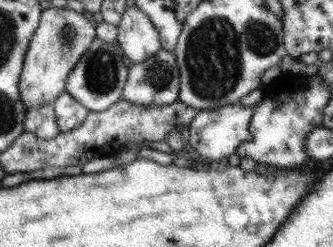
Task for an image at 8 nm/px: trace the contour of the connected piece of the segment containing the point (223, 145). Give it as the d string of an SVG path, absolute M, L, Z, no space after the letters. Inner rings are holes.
M236 103L214 110L198 111L187 130L188 145L197 153L200 163L206 164L207 161L216 161L219 164L224 164L227 157L235 153L238 144L249 139L249 122L252 117L252 109L254 109L254 105L243 107Z

